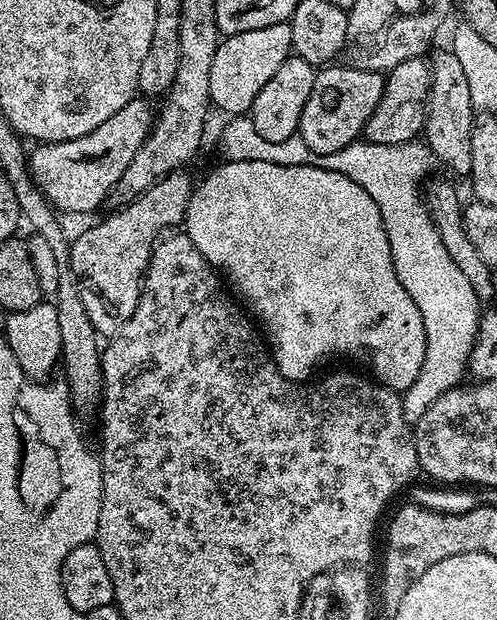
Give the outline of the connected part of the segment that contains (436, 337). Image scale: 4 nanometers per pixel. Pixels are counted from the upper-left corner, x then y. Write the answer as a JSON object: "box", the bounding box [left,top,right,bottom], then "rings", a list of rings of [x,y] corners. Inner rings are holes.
{"box":[223,114,481,424],"rings":[[[239,114],[228,120],[231,121],[223,128],[223,152],[227,160],[260,160],[281,166],[308,164],[317,166],[321,170],[333,170],[345,174],[345,178],[353,178],[353,182],[357,182],[357,186],[361,186],[361,190],[365,190],[365,194],[369,194],[373,202],[377,202],[377,210],[381,210],[385,234],[389,238],[389,250],[393,254],[393,266],[397,270],[397,278],[401,278],[401,286],[409,290],[409,298],[417,302],[417,310],[421,310],[421,322],[425,322],[425,338],[427,339],[425,362],[421,366],[421,374],[417,374],[417,382],[413,382],[413,386],[409,386],[407,391],[402,393],[405,418],[410,424],[416,424],[421,414],[425,414],[425,410],[429,410],[429,406],[437,402],[441,394],[445,394],[462,381],[459,379],[462,378],[463,372],[465,376],[471,351],[475,345],[475,336],[479,332],[481,315],[479,295],[473,290],[469,278],[461,274],[461,266],[457,266],[457,262],[449,258],[449,250],[445,248],[445,242],[441,240],[441,234],[437,232],[431,211],[427,208],[425,192],[421,185],[432,175],[431,167],[436,167],[437,164],[430,148],[418,139],[413,139],[408,144],[381,146],[360,138],[354,140],[349,146],[341,146],[341,150],[333,150],[333,154],[317,154],[309,150],[309,146],[305,146],[305,142],[297,134],[285,138],[285,142],[269,142],[269,138],[261,138],[261,134],[257,134],[257,126],[253,126],[250,115]]]}

